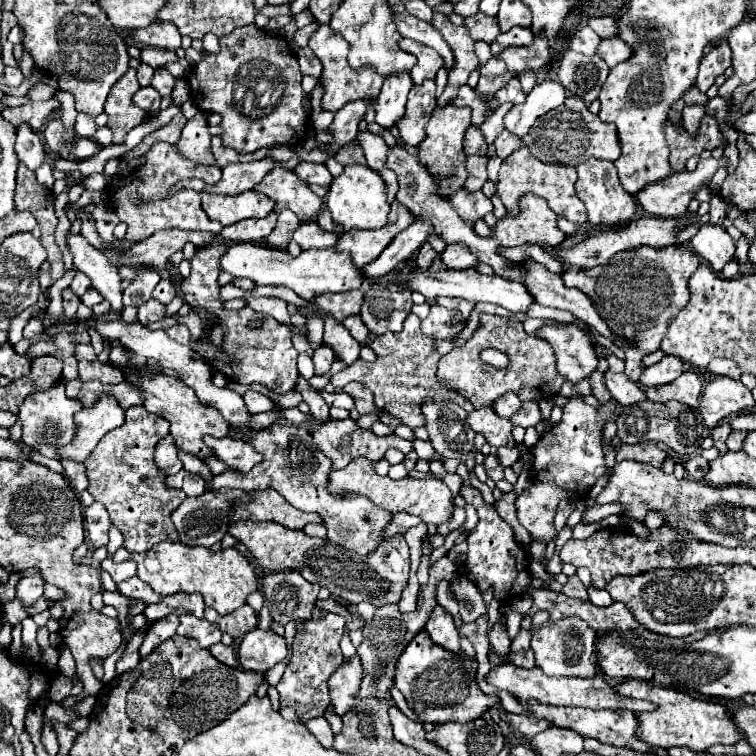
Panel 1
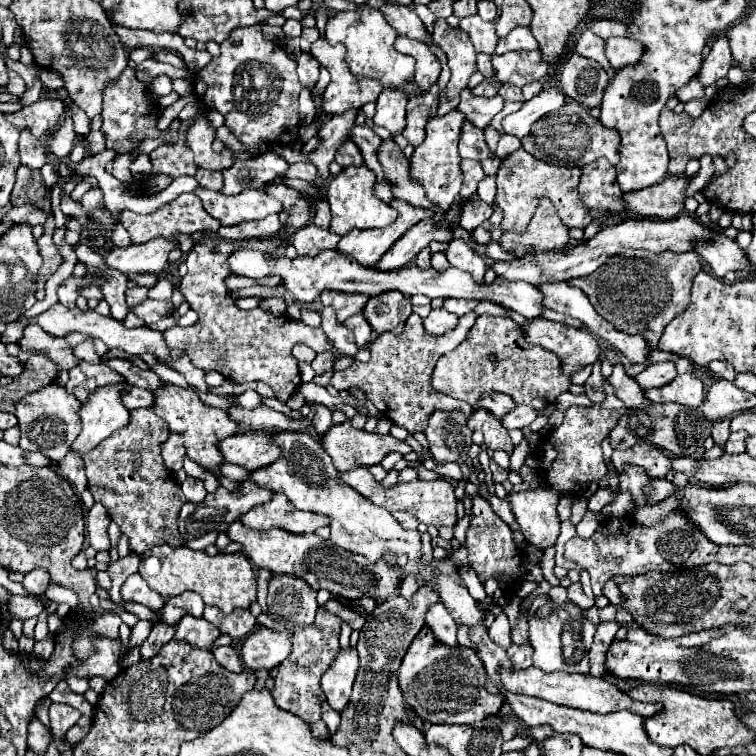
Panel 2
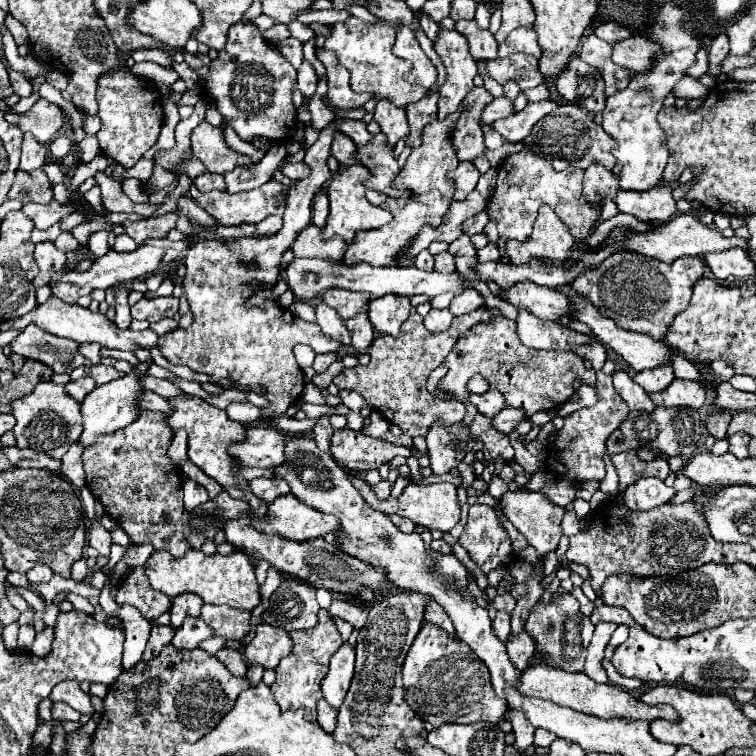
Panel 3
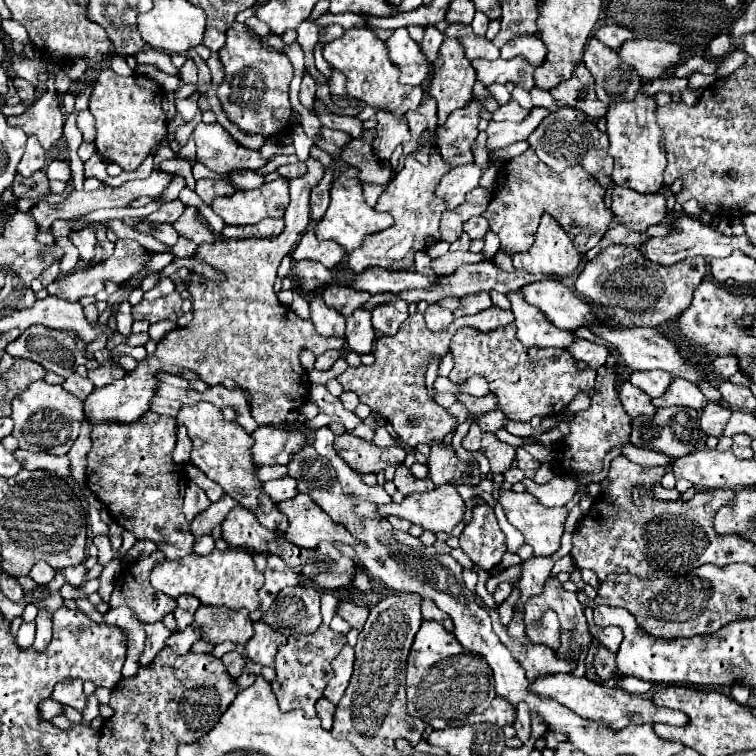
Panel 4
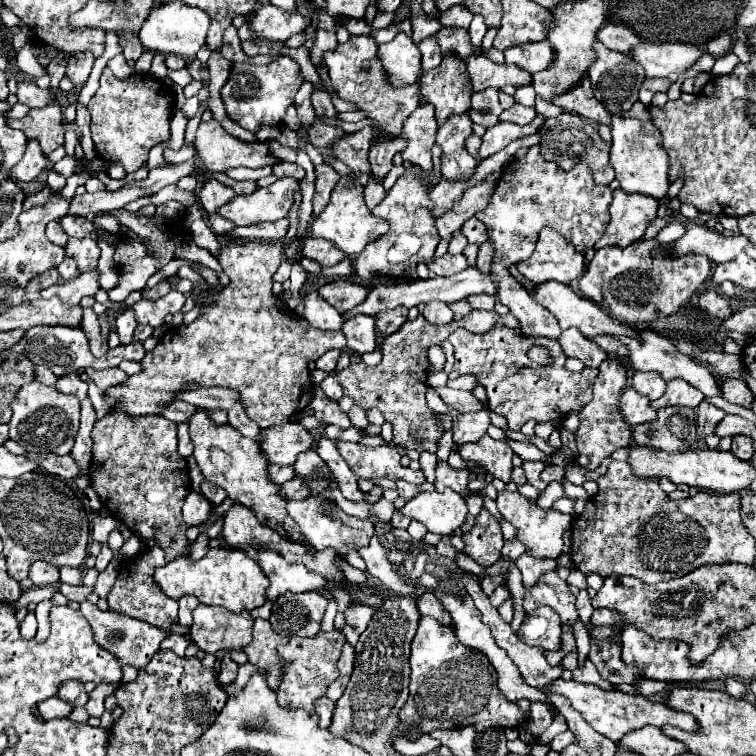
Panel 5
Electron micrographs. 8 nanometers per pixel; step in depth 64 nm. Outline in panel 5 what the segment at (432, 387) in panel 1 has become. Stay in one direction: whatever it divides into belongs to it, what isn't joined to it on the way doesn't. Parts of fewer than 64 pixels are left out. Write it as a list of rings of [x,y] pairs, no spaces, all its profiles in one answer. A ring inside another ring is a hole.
[[[474,310],[472,314],[464,316],[462,320],[454,320],[452,324],[446,326],[430,326],[422,314],[418,314],[414,320],[406,320],[398,332],[392,336],[384,338],[380,344],[382,350],[382,362],[374,368],[366,366],[364,362],[350,364],[348,368],[340,370],[336,374],[342,390],[346,396],[352,396],[358,406],[370,410],[378,408],[384,418],[392,424],[394,430],[394,444],[402,446],[406,450],[428,450],[436,452],[438,440],[442,436],[442,430],[434,418],[434,410],[428,408],[426,404],[426,366],[428,366],[428,348],[432,344],[442,344],[456,328],[464,326],[470,332],[488,332],[496,324],[508,326],[508,328],[518,328],[518,320],[512,314],[498,314],[496,310],[484,312],[484,310]]]

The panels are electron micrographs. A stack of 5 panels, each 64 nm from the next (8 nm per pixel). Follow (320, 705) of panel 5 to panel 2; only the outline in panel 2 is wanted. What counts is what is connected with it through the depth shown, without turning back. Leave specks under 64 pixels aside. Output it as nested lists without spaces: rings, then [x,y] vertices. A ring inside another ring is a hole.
[[[328,704],[322,706],[322,720],[326,722],[326,726],[328,726],[328,730],[330,730],[332,734],[334,734],[334,732],[338,730],[338,726],[340,726],[340,714],[334,712]]]

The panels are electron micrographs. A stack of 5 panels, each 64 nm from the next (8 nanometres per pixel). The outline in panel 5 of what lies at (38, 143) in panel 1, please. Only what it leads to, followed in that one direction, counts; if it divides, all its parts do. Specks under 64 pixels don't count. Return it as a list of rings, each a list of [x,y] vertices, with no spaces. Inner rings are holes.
[[[30,140],[28,148],[24,152],[24,158],[12,168],[12,178],[30,182],[42,174],[46,164],[48,164],[48,160],[46,160],[44,152],[40,150],[40,144],[36,144],[36,140]]]

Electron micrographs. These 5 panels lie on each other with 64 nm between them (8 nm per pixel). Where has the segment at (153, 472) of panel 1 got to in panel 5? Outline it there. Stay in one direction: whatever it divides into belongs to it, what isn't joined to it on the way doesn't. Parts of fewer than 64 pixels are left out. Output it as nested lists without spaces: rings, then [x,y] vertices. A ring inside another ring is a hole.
[[[122,408],[110,410],[92,428],[92,462],[88,478],[98,492],[104,508],[122,524],[126,524],[138,538],[154,538],[166,552],[166,562],[190,554],[190,542],[186,538],[186,524],[182,520],[182,502],[190,490],[190,478],[186,476],[184,462],[176,452],[176,424],[164,416],[126,416]]]

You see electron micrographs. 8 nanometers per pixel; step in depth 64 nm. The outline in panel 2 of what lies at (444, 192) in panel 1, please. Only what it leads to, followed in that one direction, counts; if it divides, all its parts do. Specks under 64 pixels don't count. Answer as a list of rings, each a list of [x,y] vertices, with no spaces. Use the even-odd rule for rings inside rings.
[[[452,110],[446,116],[434,116],[426,124],[426,140],[410,156],[412,178],[416,178],[424,186],[426,196],[442,210],[448,210],[454,204],[454,200],[458,200],[458,192],[462,188],[462,176],[460,176],[462,158],[458,154],[458,140],[464,120],[466,116],[460,110]]]

